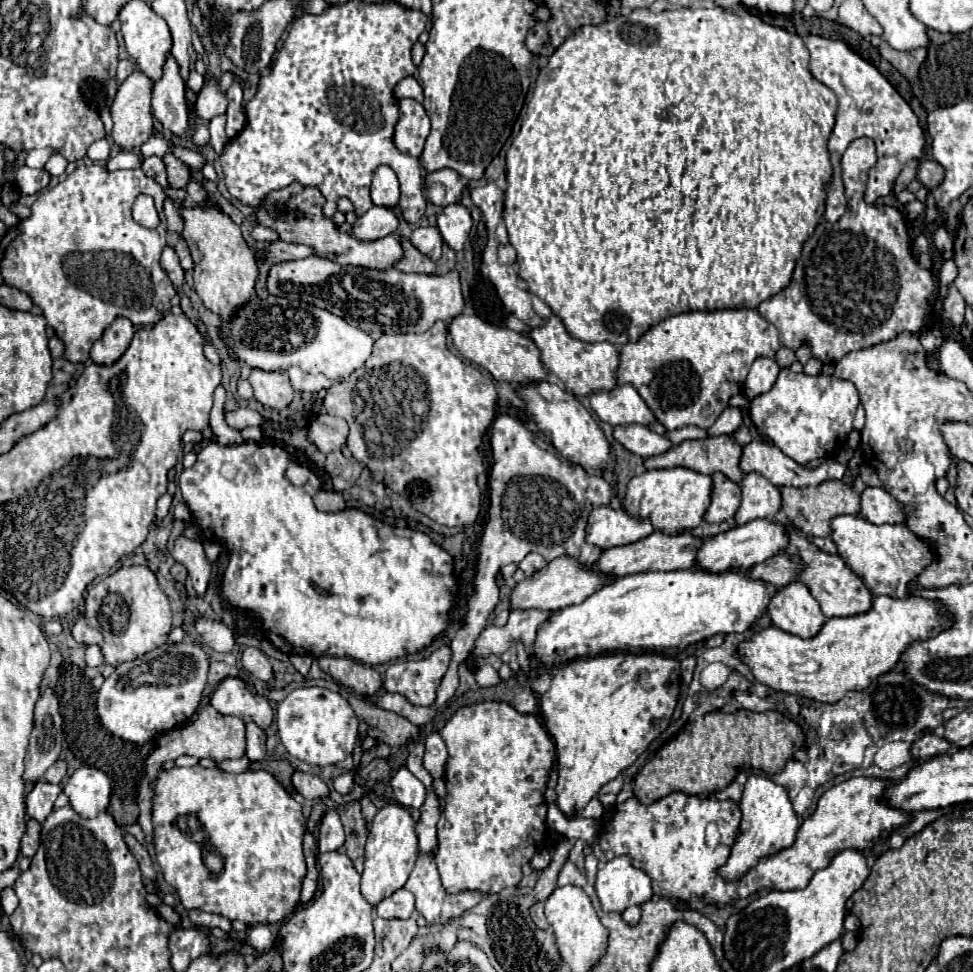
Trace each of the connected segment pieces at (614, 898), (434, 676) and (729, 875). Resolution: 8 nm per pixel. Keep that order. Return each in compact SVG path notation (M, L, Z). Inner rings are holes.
M618 856L610 862L606 862L596 876L596 894L600 900L600 906L604 912L624 912L628 906L634 904L644 904L652 898L652 888L650 888L650 878L632 866L632 860L628 856Z
M448 646L438 648L424 660L396 662L386 670L386 692L398 692L412 704L432 706L436 700L436 688L448 670L452 650Z
M764 776L748 778L744 792L742 792L742 800L740 800L740 812L742 812L740 832L736 834L730 858L726 860L722 868L718 868L718 876L724 878L726 882L740 880L750 868L758 864L760 858L772 856L792 846L796 832L798 832L798 816L792 808L786 788L774 784L770 778L764 778Z

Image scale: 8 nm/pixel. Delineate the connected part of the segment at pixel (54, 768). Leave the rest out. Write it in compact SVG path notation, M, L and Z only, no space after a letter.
M56 760L56 764L52 764L44 776L46 782L52 782L52 784L62 784L62 780L66 778L66 768L68 764L64 760Z

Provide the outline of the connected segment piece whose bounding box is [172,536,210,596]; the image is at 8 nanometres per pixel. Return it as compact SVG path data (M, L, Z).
M180 536L174 542L172 556L176 562L180 562L188 568L188 576L192 580L192 586L194 586L196 594L202 596L202 592L206 592L208 580L210 580L210 562L206 560L202 542L188 540L186 536Z

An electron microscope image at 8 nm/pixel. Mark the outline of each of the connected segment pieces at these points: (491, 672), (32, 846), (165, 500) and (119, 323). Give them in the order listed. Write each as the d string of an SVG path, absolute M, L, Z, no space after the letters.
M490 664L480 666L474 676L476 676L476 682L480 686L496 686L496 684L500 684L500 676L498 676L498 672Z
M28 818L26 820L26 832L22 836L22 842L20 842L20 852L28 858L32 858L38 850L38 844L40 844L40 822Z
M170 494L160 496L158 506L156 506L156 524L160 524L160 522L166 518L168 510L170 510L170 504L172 504L172 496L170 496Z
M118 316L104 330L102 338L94 342L90 350L90 358L96 364L114 364L126 352L132 336L134 336L134 324L128 318Z

